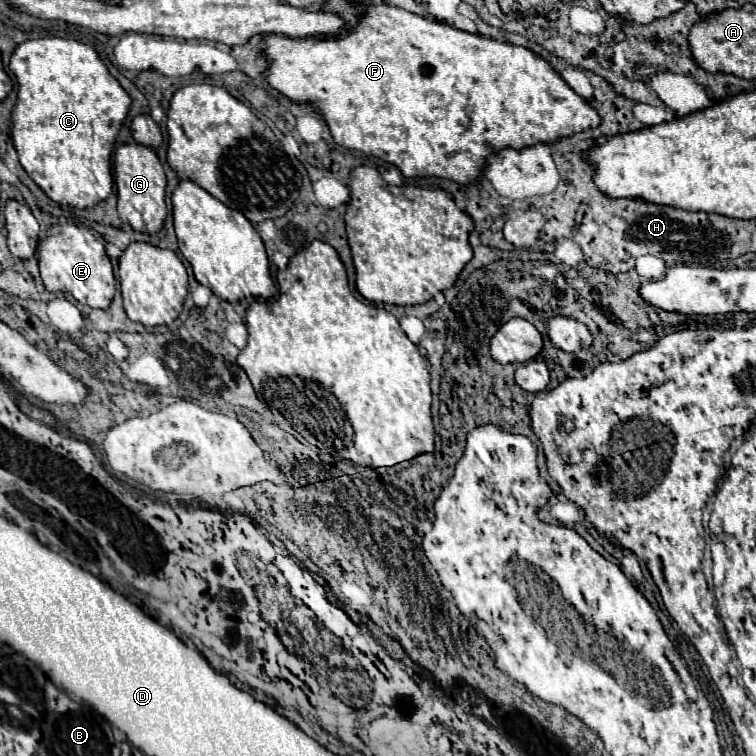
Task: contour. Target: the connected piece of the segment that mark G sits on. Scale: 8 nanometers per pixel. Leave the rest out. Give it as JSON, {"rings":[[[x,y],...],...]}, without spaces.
{"rings":[[[122,144],[114,152],[114,176],[118,190],[118,214],[122,222],[128,222],[134,230],[156,234],[166,218],[166,176],[156,152],[144,144]]]}

